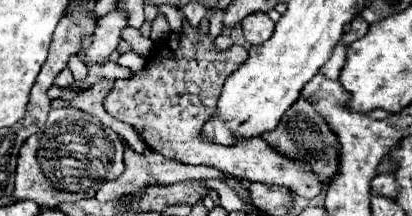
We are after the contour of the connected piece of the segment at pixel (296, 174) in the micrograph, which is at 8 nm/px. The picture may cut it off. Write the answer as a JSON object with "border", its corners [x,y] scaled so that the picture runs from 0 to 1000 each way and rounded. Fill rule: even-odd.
{"border":[[[447,93],[432,148],[413,148],[374,194],[369,259],[354,269],[340,333],[277,380],[267,435],[252,454],[252,500],[291,565],[316,574],[364,694],[388,704],[403,731],[451,759],[519,769],[607,843],[694,861],[723,907],[762,917],[777,898],[786,843],[733,750],[714,750],[709,731],[670,704],[670,685],[636,639],[583,648],[573,676],[534,676],[485,639],[495,574],[524,509],[544,370],[597,287],[597,259],[602,231],[587,213],[563,213],[553,231],[524,222],[519,176]]]}

